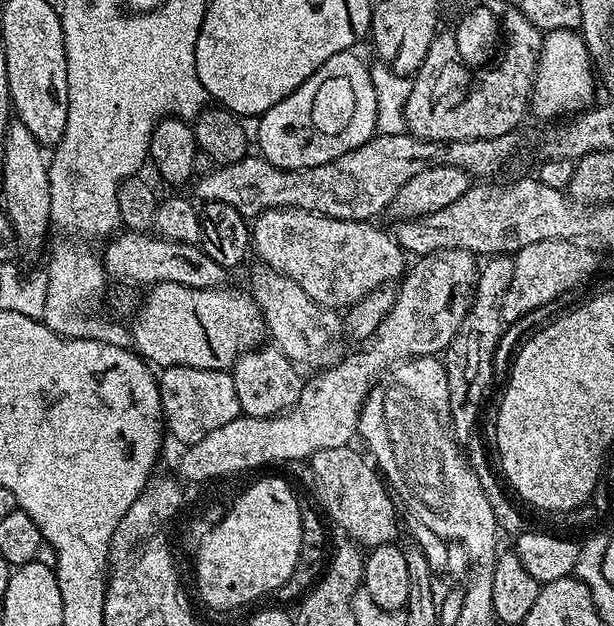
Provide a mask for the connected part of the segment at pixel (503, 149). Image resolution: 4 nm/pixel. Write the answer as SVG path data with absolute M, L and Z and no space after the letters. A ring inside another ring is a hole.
M508 132L499 138L483 138L482 140L419 140L412 134L400 136L374 135L366 139L358 148L345 152L342 156L327 158L323 166L311 166L310 168L280 168L271 162L267 162L260 154L244 156L239 162L231 162L214 167L211 174L200 177L196 181L198 201L204 202L227 202L227 206L235 206L239 214L247 218L256 218L262 212L272 208L298 208L299 210L311 210L331 218L340 220L363 220L372 221L381 211L392 205L395 194L415 174L420 172L423 166L446 164L455 166L459 170L469 173L473 178L493 178L497 171L513 156L514 133Z

